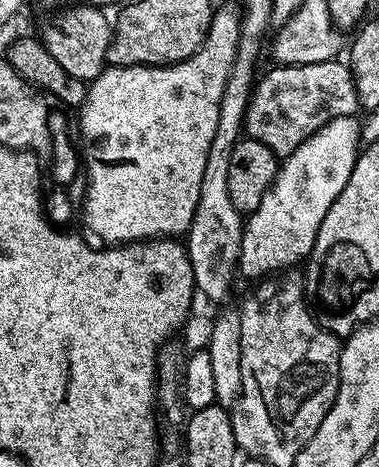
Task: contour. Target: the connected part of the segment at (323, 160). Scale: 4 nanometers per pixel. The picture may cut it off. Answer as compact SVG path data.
M357 116L337 117L316 131L296 151L279 164L278 174L268 187L260 207L245 218L237 272L253 279L265 279L309 257L320 223L328 215L328 207L336 203L336 195L344 191L348 175L360 152L361 126Z

